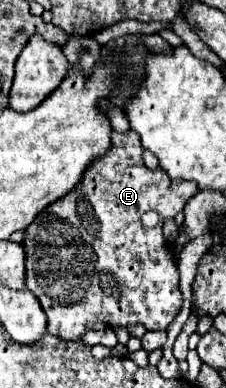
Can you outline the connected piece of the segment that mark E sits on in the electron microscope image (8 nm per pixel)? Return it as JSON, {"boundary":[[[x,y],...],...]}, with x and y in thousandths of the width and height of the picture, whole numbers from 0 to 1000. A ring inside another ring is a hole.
{"boundary":[[[593,338],[496,343],[496,394],[442,405],[442,415],[389,436],[389,456],[372,456],[301,508],[195,539],[115,590],[115,740],[168,765],[212,817],[212,858],[292,879],[336,879],[389,853],[469,843],[531,848],[637,838],[664,853],[743,848],[788,817],[814,765],[761,637],[717,606],[717,575],[743,559],[779,559],[867,492],[850,466],[752,461],[708,430],[655,436],[628,420],[628,374]],[[664,539],[699,544],[708,575],[681,590],[637,590],[619,559]]]}

